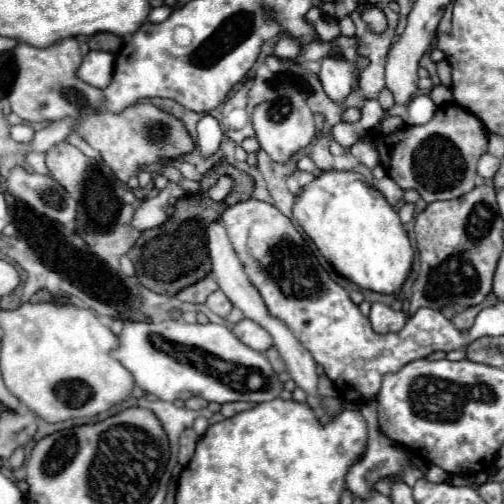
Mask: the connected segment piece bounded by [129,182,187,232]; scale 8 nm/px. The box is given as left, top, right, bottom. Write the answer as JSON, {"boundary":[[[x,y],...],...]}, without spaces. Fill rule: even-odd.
{"boundary":[[[169,182],[163,190],[159,190],[151,198],[145,198],[135,208],[135,214],[133,214],[131,222],[129,222],[131,230],[133,232],[145,232],[145,230],[151,230],[151,228],[161,226],[175,212],[175,204],[183,196],[187,196],[187,192],[179,184]]]}

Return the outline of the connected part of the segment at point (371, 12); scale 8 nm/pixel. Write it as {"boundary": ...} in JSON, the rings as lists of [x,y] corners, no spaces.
{"boundary":[[[378,6],[365,8],[361,12],[361,18],[370,26],[373,34],[381,34],[381,32],[385,32],[387,27],[387,19]]]}

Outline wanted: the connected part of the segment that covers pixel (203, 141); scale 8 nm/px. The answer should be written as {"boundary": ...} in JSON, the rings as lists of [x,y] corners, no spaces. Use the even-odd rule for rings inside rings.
{"boundary":[[[205,114],[197,122],[197,138],[195,138],[195,146],[201,152],[201,156],[207,158],[215,154],[219,150],[221,138],[223,138],[223,132],[221,132],[219,122],[211,114]]]}

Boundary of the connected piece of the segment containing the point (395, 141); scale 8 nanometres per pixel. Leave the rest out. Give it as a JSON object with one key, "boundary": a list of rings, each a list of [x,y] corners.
{"boundary":[[[457,102],[441,104],[437,108],[435,116],[423,126],[405,126],[393,134],[387,134],[387,136],[381,132],[373,132],[369,136],[373,138],[373,144],[375,144],[379,158],[381,158],[381,166],[387,170],[387,174],[403,190],[409,190],[409,188],[417,190],[425,202],[459,198],[459,196],[471,192],[471,188],[475,188],[475,178],[477,178],[477,172],[475,172],[477,160],[481,158],[483,152],[487,152],[487,142],[489,142],[483,122],[473,112],[459,106]]]}

